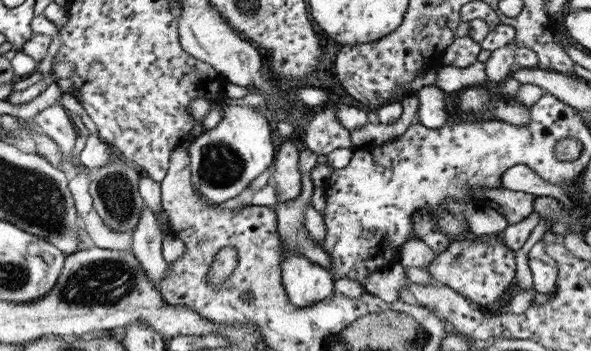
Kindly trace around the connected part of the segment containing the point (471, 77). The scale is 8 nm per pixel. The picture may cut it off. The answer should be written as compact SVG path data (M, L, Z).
M476 61L463 68L443 65L438 68L433 86L437 86L444 93L449 93L450 91L477 86L485 79L487 79L487 75L485 75L485 63L483 62Z

